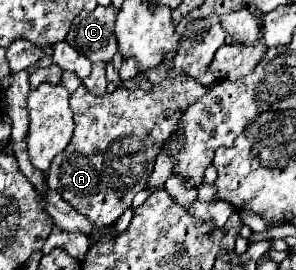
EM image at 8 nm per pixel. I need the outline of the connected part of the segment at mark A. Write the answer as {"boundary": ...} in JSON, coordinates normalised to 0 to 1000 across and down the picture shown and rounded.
{"boundary":[[[561,289],[507,333],[399,326],[338,356],[270,319],[236,356],[257,452],[250,504],[176,593],[162,689],[203,689],[203,719],[250,778],[284,793],[324,844],[365,844],[446,763],[446,733],[493,696],[520,593],[581,474],[595,474],[608,415],[682,348],[689,319],[649,289]]]}

